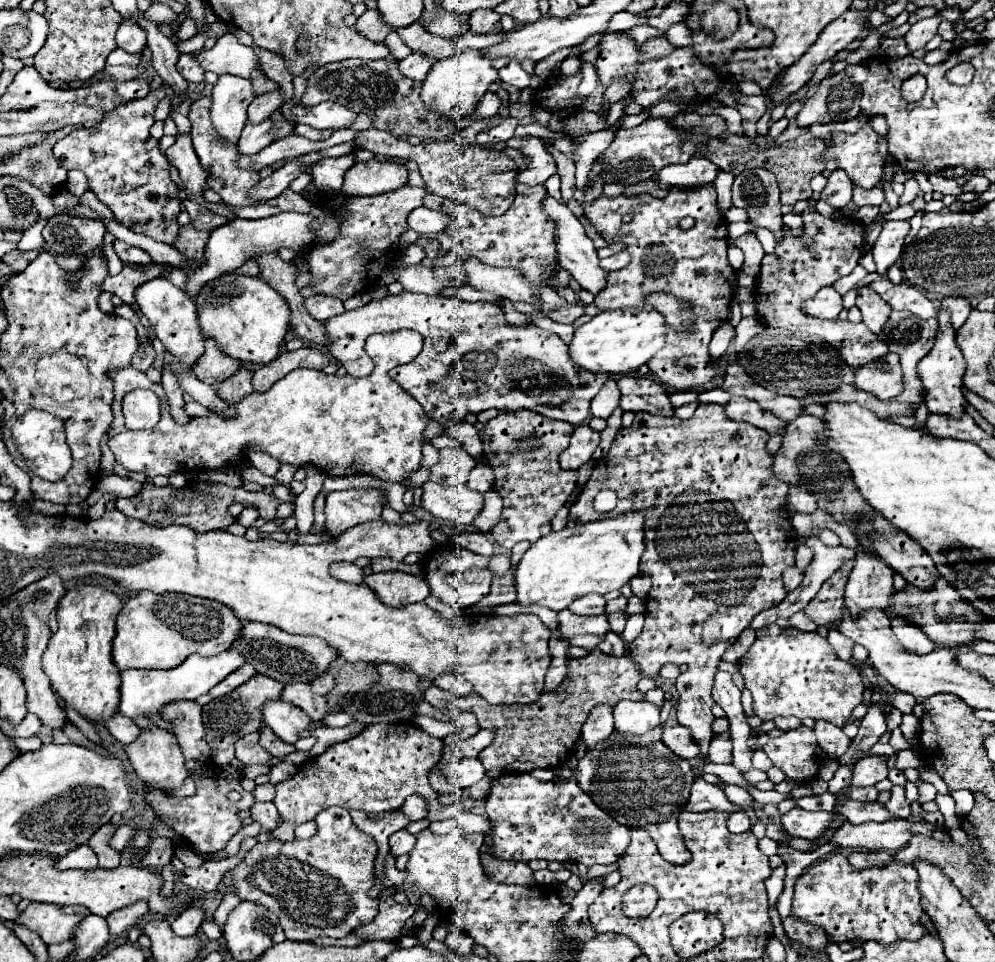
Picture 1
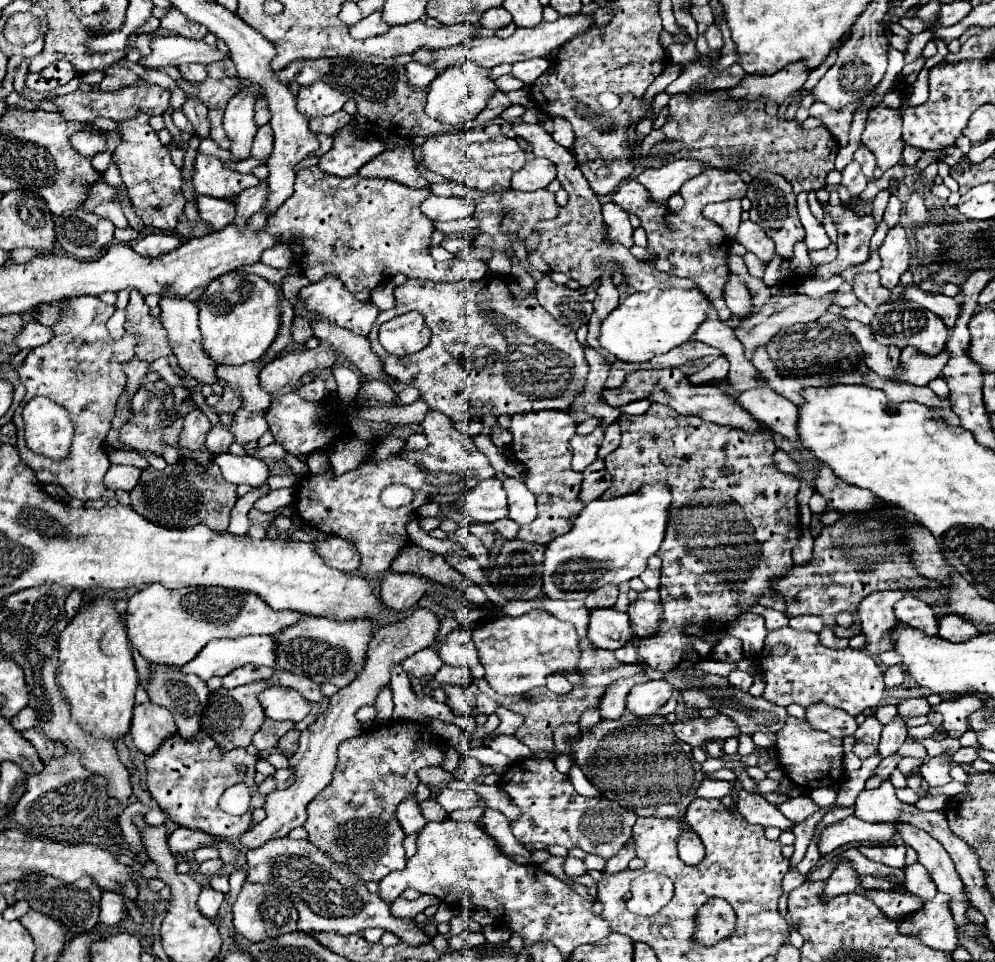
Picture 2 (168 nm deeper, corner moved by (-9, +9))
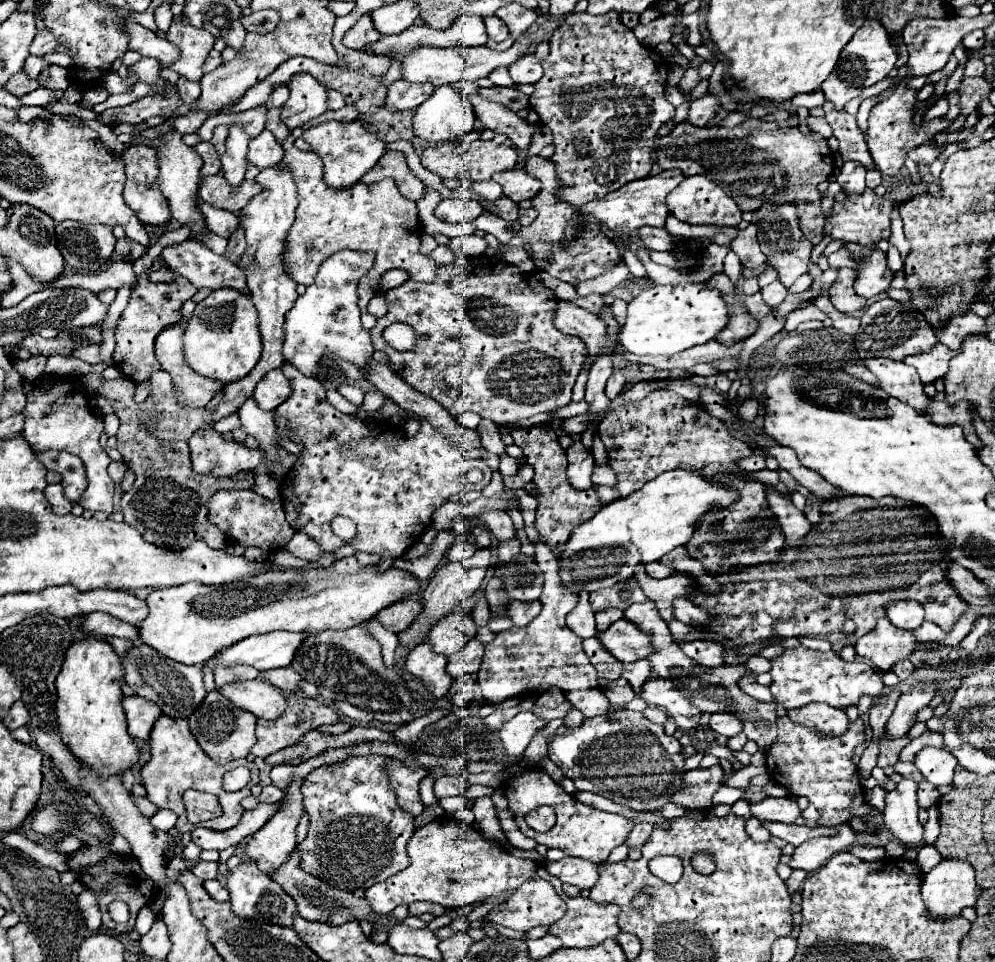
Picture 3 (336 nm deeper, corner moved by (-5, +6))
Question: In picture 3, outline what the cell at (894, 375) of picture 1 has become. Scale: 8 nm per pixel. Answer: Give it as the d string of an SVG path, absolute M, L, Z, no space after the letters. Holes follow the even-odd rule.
M938 343L930 353L920 353L920 355L910 355L904 359L904 363L914 365L918 369L920 381L922 383L934 383L936 379L942 379L948 371L948 361L956 355L956 351L944 347Z

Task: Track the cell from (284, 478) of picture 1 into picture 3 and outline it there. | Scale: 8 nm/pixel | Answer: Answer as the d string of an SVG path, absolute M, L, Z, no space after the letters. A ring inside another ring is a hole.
M212 427L196 431L188 439L192 469L214 477L230 477L238 471L252 471L264 461L260 449L250 449L234 441L224 441Z

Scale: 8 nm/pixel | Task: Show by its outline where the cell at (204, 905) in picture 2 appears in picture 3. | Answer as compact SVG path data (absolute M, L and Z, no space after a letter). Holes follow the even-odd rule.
M204 881L204 889L208 891L208 895L212 895L212 899L216 901L228 901L228 891L220 885L220 881Z

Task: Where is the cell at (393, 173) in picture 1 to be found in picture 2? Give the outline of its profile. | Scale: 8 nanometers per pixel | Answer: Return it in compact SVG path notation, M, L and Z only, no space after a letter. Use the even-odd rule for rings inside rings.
M406 146L384 150L358 172L362 178L388 178L410 188L428 188L428 180L414 168L414 154Z

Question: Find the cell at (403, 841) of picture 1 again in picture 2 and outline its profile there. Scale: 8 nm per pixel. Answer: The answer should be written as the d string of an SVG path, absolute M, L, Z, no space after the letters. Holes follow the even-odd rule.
M412 794L410 798L406 798L404 802L398 804L396 818L400 820L400 826L404 828L406 834L420 832L426 826L426 818L422 816L422 810L420 810L420 804L416 800L416 794Z

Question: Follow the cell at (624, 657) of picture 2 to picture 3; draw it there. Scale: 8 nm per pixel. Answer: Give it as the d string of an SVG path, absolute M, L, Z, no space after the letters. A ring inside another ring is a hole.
M640 659L636 663L624 663L622 677L632 685L632 689L638 693L642 690L642 683L652 677L652 667L648 659Z

